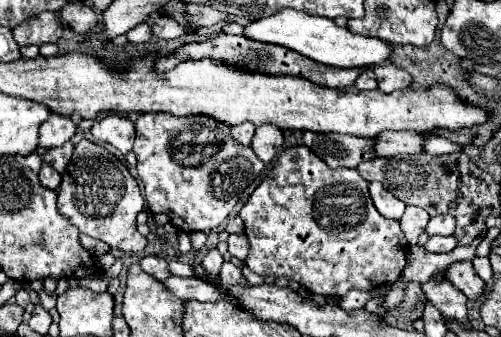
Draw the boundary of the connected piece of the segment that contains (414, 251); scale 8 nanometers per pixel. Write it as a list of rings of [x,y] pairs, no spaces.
[[[476,242],[476,244],[468,246],[468,248],[458,246],[456,250],[452,250],[448,254],[430,254],[422,246],[410,246],[408,260],[406,260],[406,266],[404,266],[402,274],[400,274],[400,280],[424,284],[426,280],[430,280],[432,272],[444,270],[446,266],[450,266],[452,262],[458,262],[458,260],[472,260],[478,244],[480,242]]]

